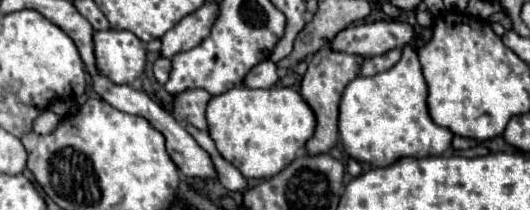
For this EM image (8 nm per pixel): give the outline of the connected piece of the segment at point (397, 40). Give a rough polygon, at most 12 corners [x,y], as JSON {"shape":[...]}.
{"shape":[[377,21],[339,31],[331,49],[371,59],[405,47],[413,27]]}

